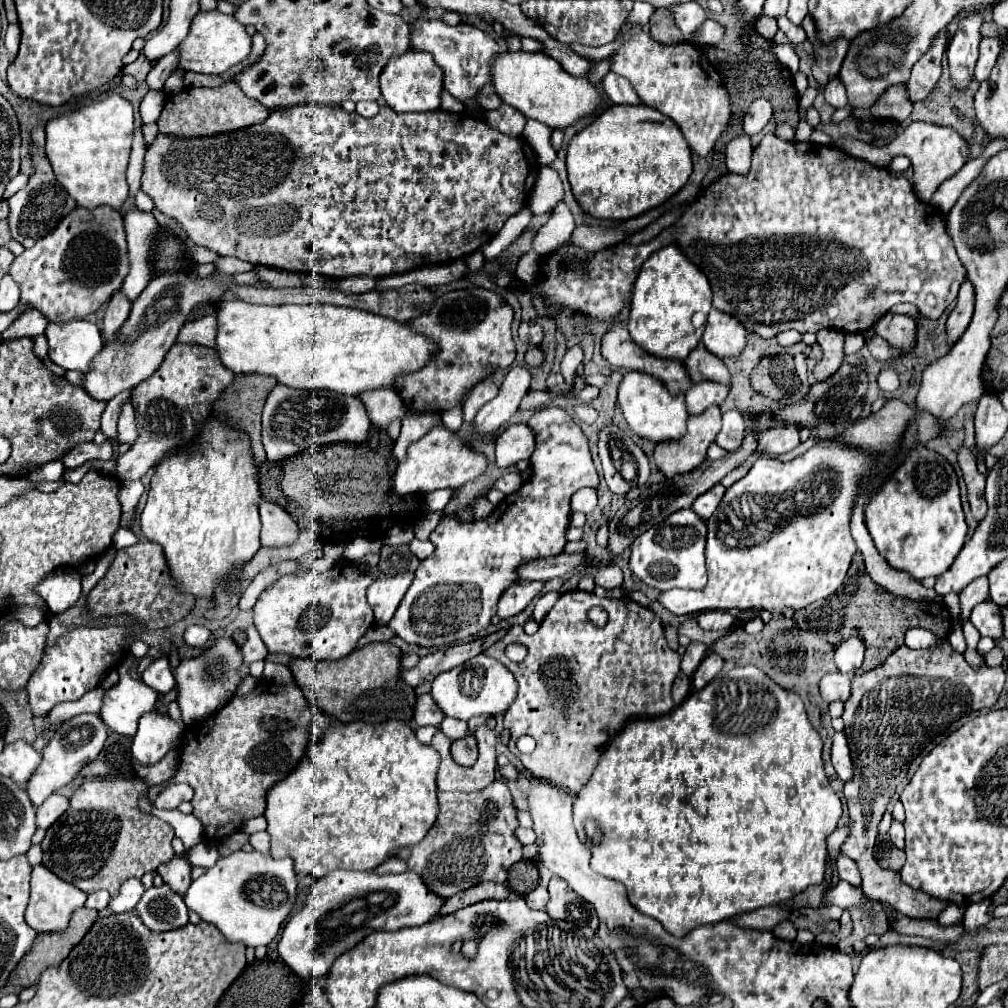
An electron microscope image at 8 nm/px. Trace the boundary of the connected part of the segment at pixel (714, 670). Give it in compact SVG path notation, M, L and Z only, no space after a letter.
M708 653L708 655L704 657L704 661L700 663L698 671L692 675L692 685L694 685L694 689L706 687L706 685L718 675L718 671L720 671L722 667L724 667L722 657L716 655L716 653Z

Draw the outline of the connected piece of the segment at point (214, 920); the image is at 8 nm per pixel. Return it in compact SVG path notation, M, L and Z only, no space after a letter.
M234 851L222 857L216 867L192 881L184 903L188 911L200 915L202 921L212 923L226 937L228 943L244 943L246 947L268 945L288 917L296 901L296 873L292 859L272 859L270 855L252 851Z

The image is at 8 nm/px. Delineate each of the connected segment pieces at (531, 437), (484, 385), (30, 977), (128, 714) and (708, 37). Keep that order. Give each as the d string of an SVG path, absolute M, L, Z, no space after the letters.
M510 425L496 439L498 467L516 465L520 459L530 459L536 449L536 433L528 425Z
M490 379L480 381L480 383L470 391L470 395L468 395L468 399L466 399L464 407L462 407L464 421L466 421L466 423L472 423L474 415L480 411L480 407L486 405L488 401L492 401L492 399L498 395L498 391L500 391L500 389L498 389Z
M82 907L72 915L70 927L66 931L38 935L30 955L26 955L26 959L22 959L22 963L18 963L18 967L10 973L10 983L22 989L34 987L48 967L56 967L68 957L68 953L82 941L96 919L98 911Z
M126 655L117 664L116 669L119 674L119 681L106 691L104 703L102 703L102 719L104 723L120 735L134 737L136 727L142 715L154 711L158 693L150 687L146 687L140 679L134 679L130 675L130 668L135 658L132 655Z
M706 19L690 37L690 43L696 45L696 47L708 47L708 45L716 45L720 39L722 39L722 25L712 21L712 19Z

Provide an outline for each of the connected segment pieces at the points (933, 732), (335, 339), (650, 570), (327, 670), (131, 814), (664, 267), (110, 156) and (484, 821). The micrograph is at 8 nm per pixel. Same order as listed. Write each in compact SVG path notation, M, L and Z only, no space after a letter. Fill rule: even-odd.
M948 641L940 649L916 651L900 647L882 665L852 679L852 695L844 703L842 715L854 761L854 777L844 783L850 833L842 845L842 853L856 861L866 897L888 903L898 913L916 919L936 919L946 907L944 901L904 885L896 871L882 869L876 863L872 849L878 837L878 823L896 787L906 779L912 759L938 735L948 731L950 723L972 711L994 707L1004 689L1004 679L1006 673L1002 667L972 669L964 661L964 655L956 653Z
M240 299L222 301L216 307L218 333L216 353L226 369L236 375L260 373L276 377L278 383L292 389L338 391L342 395L358 395L366 389L394 387L394 377L424 367L436 353L436 345L410 331L404 323L376 315L372 311L334 307L334 305L254 305Z
M692 509L676 511L658 527L648 529L646 533L634 539L630 553L630 571L642 583L658 591L668 591L674 587L702 589L706 585L704 543L706 543L704 521Z
M370 643L338 661L292 659L290 671L294 675L294 681L308 697L308 701L316 709L328 713L330 717L336 717L340 723L350 721L380 723L398 719L412 727L416 693L414 687L402 681L400 661L402 651L398 647L390 643Z
M142 779L82 783L70 799L70 809L62 817L64 821L58 819L56 825L46 831L42 841L42 865L84 893L106 889L110 895L118 895L126 879L140 879L144 873L170 863L174 859L174 829L166 821L140 809L138 799L146 791L148 785Z
M674 245L662 247L652 253L642 265L632 295L628 331L632 341L642 347L648 355L660 359L678 359L684 361L690 351L702 341L704 327L696 329L692 325L692 315L702 311L708 315L712 309L712 291L706 283L706 275L694 267Z
M118 93L56 117L46 125L46 155L58 183L68 191L78 207L96 209L108 205L120 209L128 199L126 169L132 147L132 105Z
M494 781L484 791L478 791L478 793L442 793L440 791L438 803L440 803L440 811L434 827L418 845L410 847L408 869L420 875L424 883L430 887L430 891L446 899L456 895L458 891L470 889L484 881L506 883L510 867L522 859L522 843L516 837L518 809L514 805L514 799L506 783ZM454 817L458 817L458 821L462 823L470 821L472 829L468 829L468 823L466 823L462 833L448 831L448 825L452 823Z

